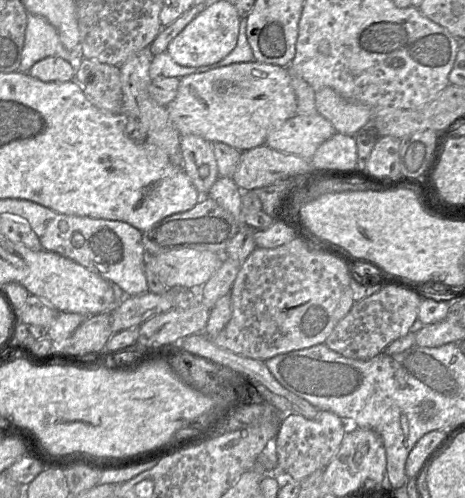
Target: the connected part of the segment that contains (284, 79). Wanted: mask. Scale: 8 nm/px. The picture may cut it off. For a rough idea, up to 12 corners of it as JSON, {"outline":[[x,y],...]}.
{"outline":[[288,67],[180,79],[180,135],[246,151],[297,114]]}

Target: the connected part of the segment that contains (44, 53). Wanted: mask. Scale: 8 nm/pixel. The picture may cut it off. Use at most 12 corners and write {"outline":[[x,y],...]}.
{"outline":[[28,13],[25,42],[17,72],[39,60],[60,57],[77,63],[55,27]]}

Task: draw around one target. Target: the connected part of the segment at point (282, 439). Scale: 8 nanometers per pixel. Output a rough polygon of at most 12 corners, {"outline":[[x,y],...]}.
{"outline":[[285,414],[273,440],[284,480],[325,469],[345,433],[343,419]]}

